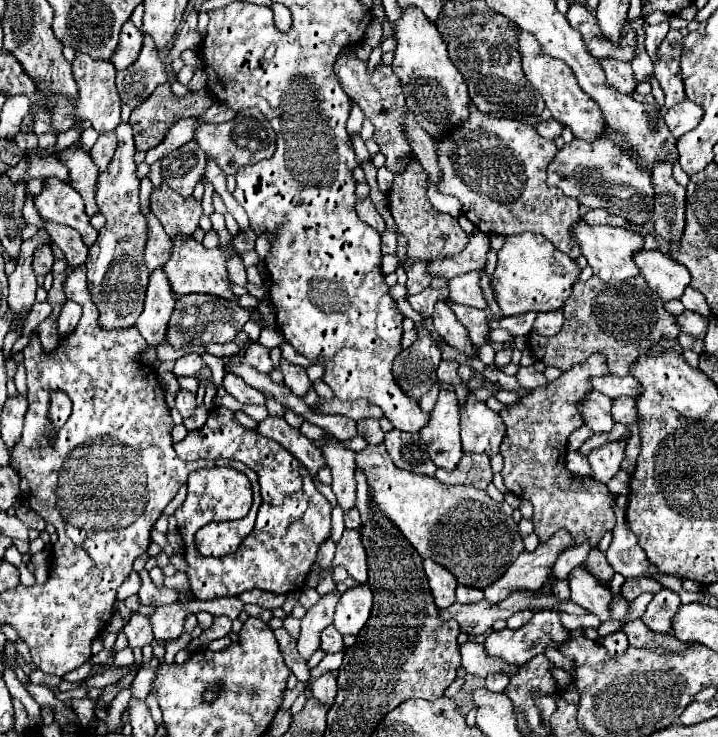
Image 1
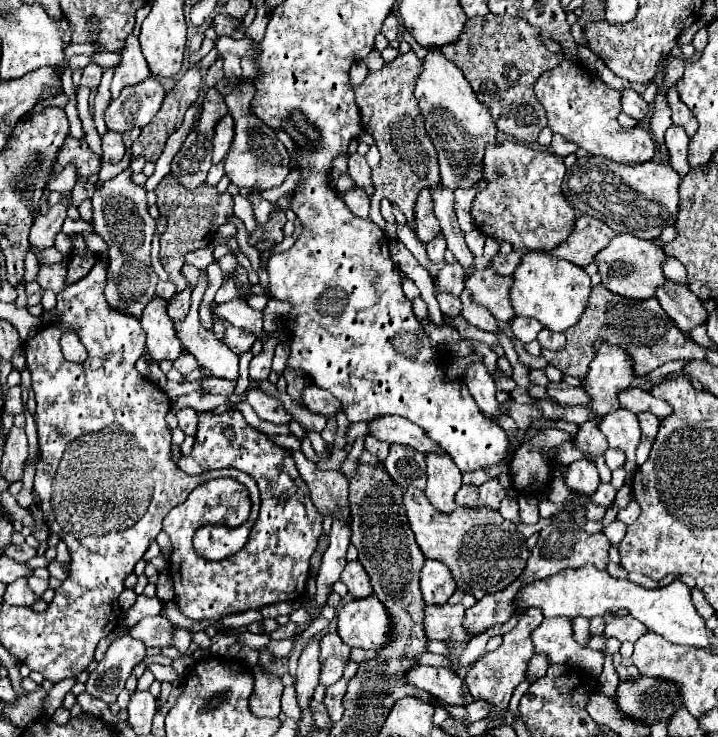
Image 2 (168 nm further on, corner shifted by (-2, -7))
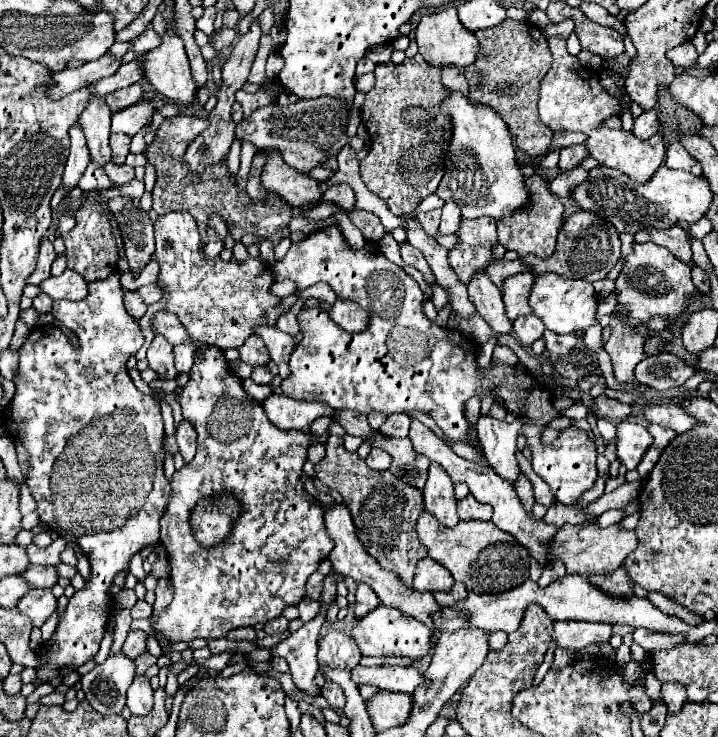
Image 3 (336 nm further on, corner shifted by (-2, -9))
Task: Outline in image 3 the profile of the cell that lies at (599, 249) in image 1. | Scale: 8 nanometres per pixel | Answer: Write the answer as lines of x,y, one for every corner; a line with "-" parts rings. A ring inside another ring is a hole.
633,242
633,250
631,254
627,254
623,270
615,280
617,306
627,310
627,316
635,320
633,324
645,322
653,316
673,318
683,312
689,312
689,308
685,306
685,296
689,292
697,292
697,288
691,282
691,272
687,264
679,262
665,246
657,246
653,242

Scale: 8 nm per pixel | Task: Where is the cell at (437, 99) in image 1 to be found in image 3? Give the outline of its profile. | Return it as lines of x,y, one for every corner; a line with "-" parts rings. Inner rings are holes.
447,90
439,112
451,118
451,142
445,154
445,174
437,196
457,202
463,218
491,216
497,220
523,208
529,202
525,176
517,168
511,134
497,110
473,102
457,90

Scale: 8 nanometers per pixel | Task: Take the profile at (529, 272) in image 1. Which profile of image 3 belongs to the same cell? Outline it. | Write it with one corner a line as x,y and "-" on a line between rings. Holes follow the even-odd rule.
545,272
535,276
535,284
529,294
529,306
537,318
543,320
545,328
557,334
573,334
579,330
587,330
595,324
597,312
597,296
593,284
585,280
569,280
565,276
557,276
553,272

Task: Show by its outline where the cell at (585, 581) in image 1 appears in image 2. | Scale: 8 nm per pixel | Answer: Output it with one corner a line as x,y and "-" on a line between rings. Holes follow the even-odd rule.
609,614
609,618
605,618
607,628
605,628
605,636
613,636
621,642
629,640
629,642
637,642
637,638
641,638
643,634
647,634
647,628
637,622
635,618
629,616
617,616
617,614

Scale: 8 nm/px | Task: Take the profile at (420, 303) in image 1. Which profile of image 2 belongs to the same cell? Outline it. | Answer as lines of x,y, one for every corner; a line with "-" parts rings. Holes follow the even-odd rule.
447,264
439,276
437,276
437,286
443,288
445,292
453,292
453,296
459,296
465,288
465,274
459,264

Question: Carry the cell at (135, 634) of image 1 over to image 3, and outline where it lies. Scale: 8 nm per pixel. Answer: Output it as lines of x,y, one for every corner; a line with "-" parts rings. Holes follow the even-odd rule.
123,652
109,656
89,674
81,676
85,698
99,714
119,714
125,706
125,692
135,676
135,660

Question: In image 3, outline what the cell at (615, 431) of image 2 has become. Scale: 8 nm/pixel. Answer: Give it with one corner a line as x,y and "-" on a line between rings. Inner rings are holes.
623,420
621,424
617,424
615,444
619,460
627,466
627,470
633,470
641,462
645,450
653,444
653,438
643,424

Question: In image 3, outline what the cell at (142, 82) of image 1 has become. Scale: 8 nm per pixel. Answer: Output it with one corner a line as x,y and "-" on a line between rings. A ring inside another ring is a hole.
147,98
139,100
131,108
115,112
113,114
113,132
123,132
127,136
135,136
153,118
153,112
155,112
155,106

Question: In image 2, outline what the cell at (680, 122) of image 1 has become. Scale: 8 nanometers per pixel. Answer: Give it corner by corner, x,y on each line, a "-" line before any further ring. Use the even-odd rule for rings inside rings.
669,126
669,130
665,132
665,148
669,156
667,164
677,172
681,172
681,176
685,176
691,170
687,160
689,136
685,134
685,130
681,130
681,126

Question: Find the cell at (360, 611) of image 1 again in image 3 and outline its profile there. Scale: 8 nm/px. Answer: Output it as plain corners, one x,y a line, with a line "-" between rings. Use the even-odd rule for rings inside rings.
379,604
375,612
359,618
351,628
351,636
357,642
363,656
409,656
409,658
423,658
431,648
431,634
425,624
419,620
403,614
397,608
389,608

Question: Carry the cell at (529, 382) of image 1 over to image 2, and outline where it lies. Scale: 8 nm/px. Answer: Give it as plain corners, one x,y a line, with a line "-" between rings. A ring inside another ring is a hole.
551,382
551,384
547,386
547,394
549,394
551,398
555,398
557,402
567,404
567,406
577,406
577,404
589,406
589,404
591,404
591,396
587,394
587,390
567,386
565,382
557,382
557,384

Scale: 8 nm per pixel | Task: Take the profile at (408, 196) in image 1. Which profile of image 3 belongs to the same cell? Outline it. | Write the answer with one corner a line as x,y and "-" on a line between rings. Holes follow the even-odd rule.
431,210
431,212
425,212
425,214
419,214
419,222
423,226
423,230
429,234
429,236
435,236
437,234
437,228
439,228
439,216
441,216
441,210

